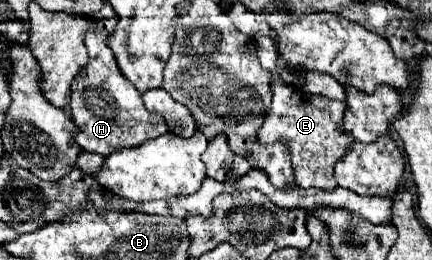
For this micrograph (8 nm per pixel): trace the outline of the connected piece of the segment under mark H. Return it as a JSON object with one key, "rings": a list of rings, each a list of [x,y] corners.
{"rings":[[[95,27],[95,31],[85,33],[83,43],[89,51],[89,63],[81,71],[81,77],[75,77],[71,85],[71,119],[79,127],[77,143],[89,151],[99,155],[111,155],[125,147],[139,147],[147,139],[155,139],[167,133],[167,125],[159,115],[151,115],[141,101],[139,91],[119,71],[115,63],[115,55],[107,47],[107,31],[105,27]]]}

